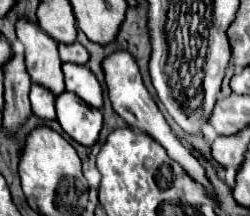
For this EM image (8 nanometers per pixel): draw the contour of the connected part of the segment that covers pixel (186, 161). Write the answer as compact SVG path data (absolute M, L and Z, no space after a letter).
M116 50L116 52L112 52L110 56L106 56L106 58L100 62L100 66L102 66L102 72L104 72L104 76L106 76L104 82L106 82L108 98L110 98L110 104L112 104L112 108L114 108L114 112L116 112L118 116L122 116L122 118L126 120L126 124L130 124L132 128L142 130L142 132L146 132L148 136L152 136L156 142L160 142L160 144L164 146L164 150L168 152L168 156L170 156L172 160L180 162L182 168L186 168L186 172L190 172L190 176L192 176L194 180L198 180L198 182L208 190L208 194L214 198L214 190L212 190L212 186L210 186L210 182L208 182L208 178L206 178L204 168L202 168L200 162L190 154L190 150L188 150L186 146L182 146L180 140L172 134L172 128L168 126L168 122L164 120L162 112L158 110L158 106L156 106L154 100L150 98L146 86L142 84L142 76L140 76L140 70L138 70L138 66L136 66L136 60L134 60L128 52Z

